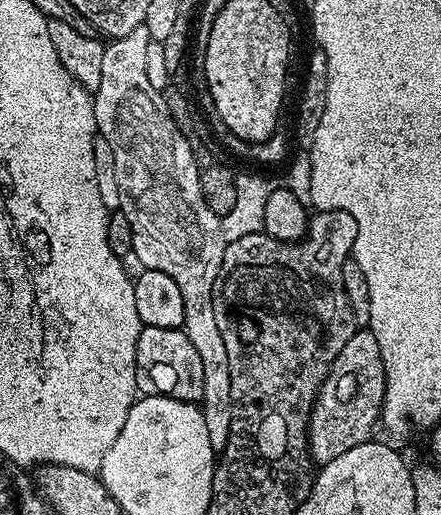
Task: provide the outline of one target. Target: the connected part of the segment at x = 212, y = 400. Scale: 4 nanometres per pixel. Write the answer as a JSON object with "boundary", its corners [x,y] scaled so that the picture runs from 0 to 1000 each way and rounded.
{"boundary":[[[331,49],[302,54],[302,62],[293,62],[293,70],[274,70],[272,74],[254,74],[236,87],[234,107],[229,109],[229,163],[220,163],[220,171],[211,179],[211,196],[215,202],[215,250],[222,266],[236,268],[247,280],[247,295],[256,295],[256,326],[265,342],[265,365],[274,373],[274,396],[270,408],[279,410],[290,421],[293,439],[299,445],[302,474],[299,487],[311,489],[313,501],[322,503],[333,524],[363,524],[374,528],[374,536],[392,536],[392,546],[401,551],[401,559],[410,559],[410,575],[420,581],[420,621],[410,639],[424,647],[429,660],[438,666],[438,676],[447,676],[449,689],[456,691],[456,707],[465,715],[465,761],[456,794],[465,808],[465,831],[474,839],[474,862],[483,862],[490,878],[503,878],[510,862],[519,854],[519,839],[524,837],[524,817],[533,814],[524,790],[524,724],[519,722],[519,689],[510,683],[510,660],[501,660],[501,637],[492,637],[492,606],[488,604],[488,567],[497,544],[497,522],[506,511],[506,480],[510,464],[506,458],[503,435],[499,417],[488,416],[474,404],[474,396],[465,388],[465,381],[456,373],[456,350],[451,348],[451,320],[442,317],[438,295],[429,287],[429,280],[420,272],[420,264],[401,249],[397,227],[388,221],[388,212],[379,208],[376,188],[356,173],[347,171],[347,163],[338,163],[338,148],[329,148],[329,93],[345,80],[338,70]]]}

